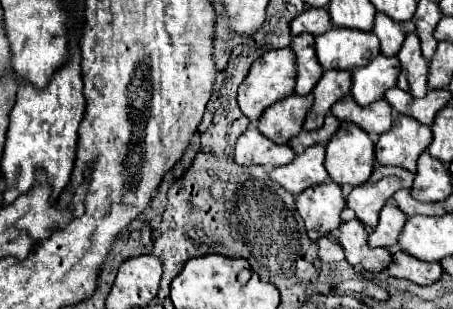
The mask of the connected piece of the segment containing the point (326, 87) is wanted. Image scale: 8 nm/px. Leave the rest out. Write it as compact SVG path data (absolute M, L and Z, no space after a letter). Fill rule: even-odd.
M326 70L320 82L314 86L314 106L304 122L304 130L318 130L324 124L332 104L350 92L352 78L346 70Z

